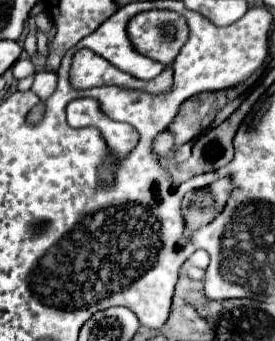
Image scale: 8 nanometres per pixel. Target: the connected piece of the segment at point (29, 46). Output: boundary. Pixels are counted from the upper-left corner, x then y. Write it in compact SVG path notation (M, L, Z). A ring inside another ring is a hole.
M28 18L29 23L29 33L26 36L24 42L24 50L27 50L28 53L33 54L37 50L37 39L36 39L36 24L33 18Z

